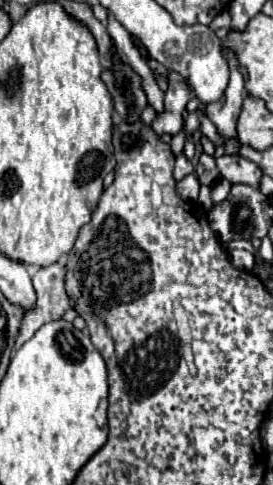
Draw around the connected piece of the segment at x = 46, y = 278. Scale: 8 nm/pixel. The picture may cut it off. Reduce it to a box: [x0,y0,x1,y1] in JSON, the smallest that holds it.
[16,262,70,348]

